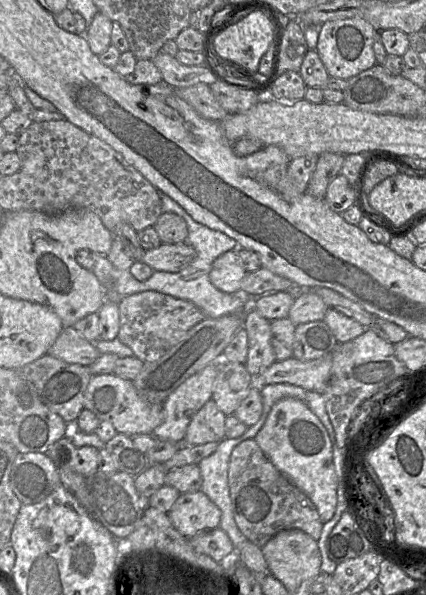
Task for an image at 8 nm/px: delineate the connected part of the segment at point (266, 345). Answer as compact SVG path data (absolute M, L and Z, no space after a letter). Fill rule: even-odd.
M249 309L244 314L243 328L248 337L248 354L244 365L255 378L276 361L272 347L271 321L256 310Z

